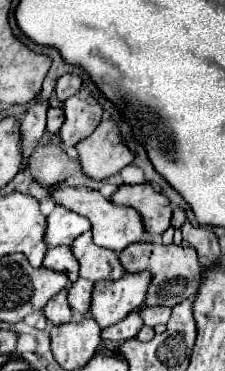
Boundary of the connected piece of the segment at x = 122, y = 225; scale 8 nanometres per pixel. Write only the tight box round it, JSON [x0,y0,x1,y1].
[51,187,145,253]

